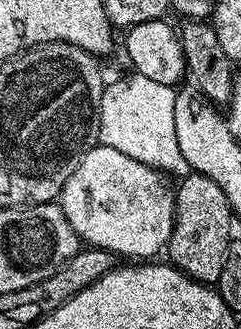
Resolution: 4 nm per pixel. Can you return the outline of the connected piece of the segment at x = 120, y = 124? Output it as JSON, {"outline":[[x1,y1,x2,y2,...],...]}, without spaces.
{"outline":[[136,72,129,74,102,89,97,121,98,143,116,148,123,155,155,167,162,173,185,177,190,168,179,152,175,136,176,89]]}

